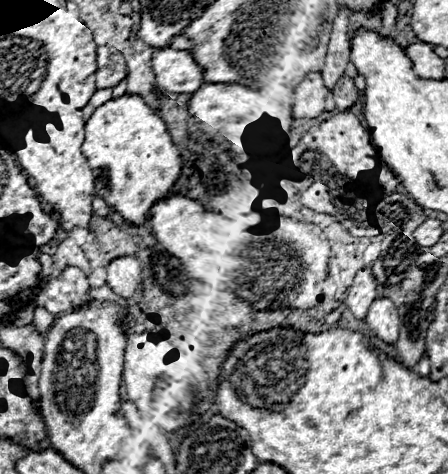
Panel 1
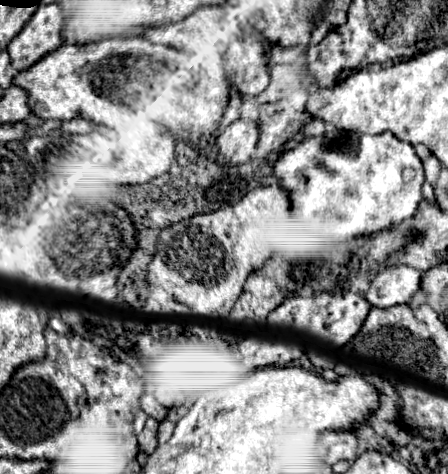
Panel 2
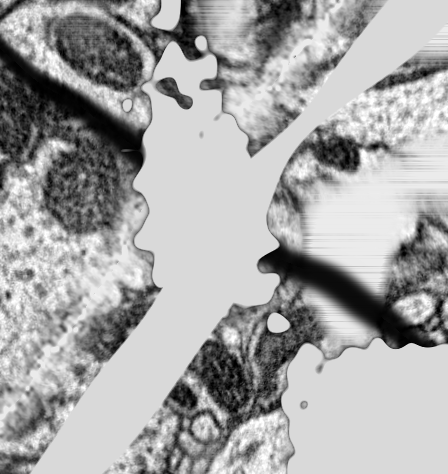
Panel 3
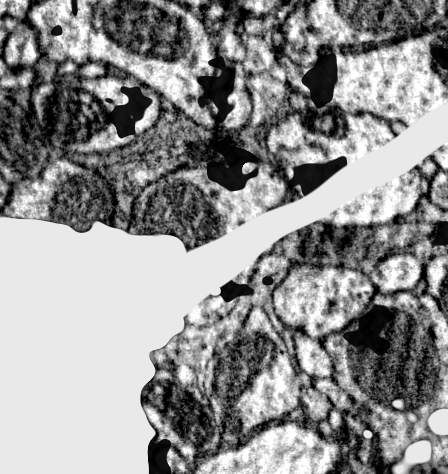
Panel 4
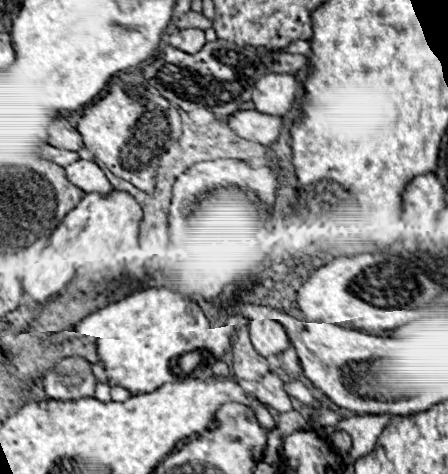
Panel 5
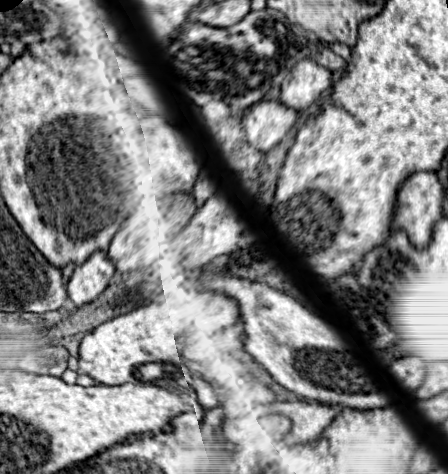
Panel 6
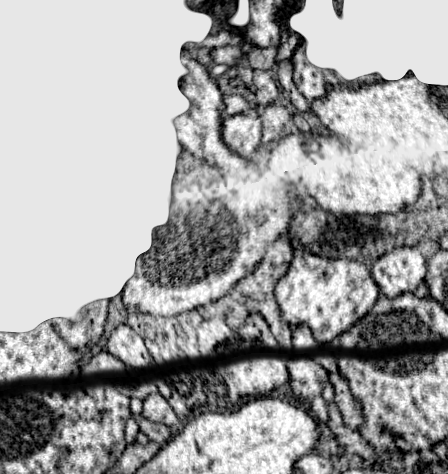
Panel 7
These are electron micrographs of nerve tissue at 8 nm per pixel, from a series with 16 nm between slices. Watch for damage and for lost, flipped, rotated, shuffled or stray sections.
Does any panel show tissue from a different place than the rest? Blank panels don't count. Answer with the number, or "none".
none

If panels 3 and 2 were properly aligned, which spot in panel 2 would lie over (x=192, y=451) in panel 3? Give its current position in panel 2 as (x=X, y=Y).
(x=157, y=414)

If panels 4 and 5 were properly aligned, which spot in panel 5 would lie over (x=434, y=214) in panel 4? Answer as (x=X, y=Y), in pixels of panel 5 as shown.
(x=71, y=348)

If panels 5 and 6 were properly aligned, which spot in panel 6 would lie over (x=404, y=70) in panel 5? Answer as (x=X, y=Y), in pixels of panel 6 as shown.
(x=427, y=95)

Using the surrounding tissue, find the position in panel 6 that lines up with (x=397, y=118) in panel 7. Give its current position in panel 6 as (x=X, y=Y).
(x=83, y=415)

